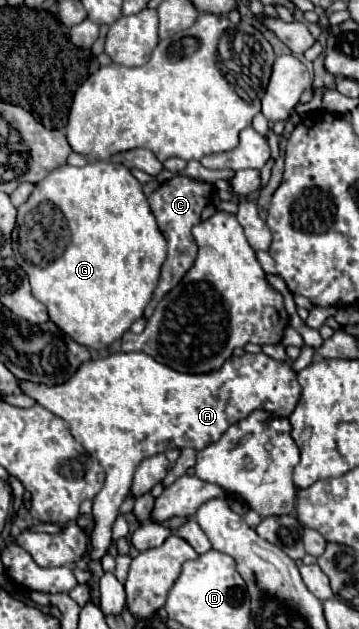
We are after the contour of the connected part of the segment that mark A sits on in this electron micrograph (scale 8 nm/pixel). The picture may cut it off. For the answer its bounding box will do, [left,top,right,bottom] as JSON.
[19,353,301,561]

